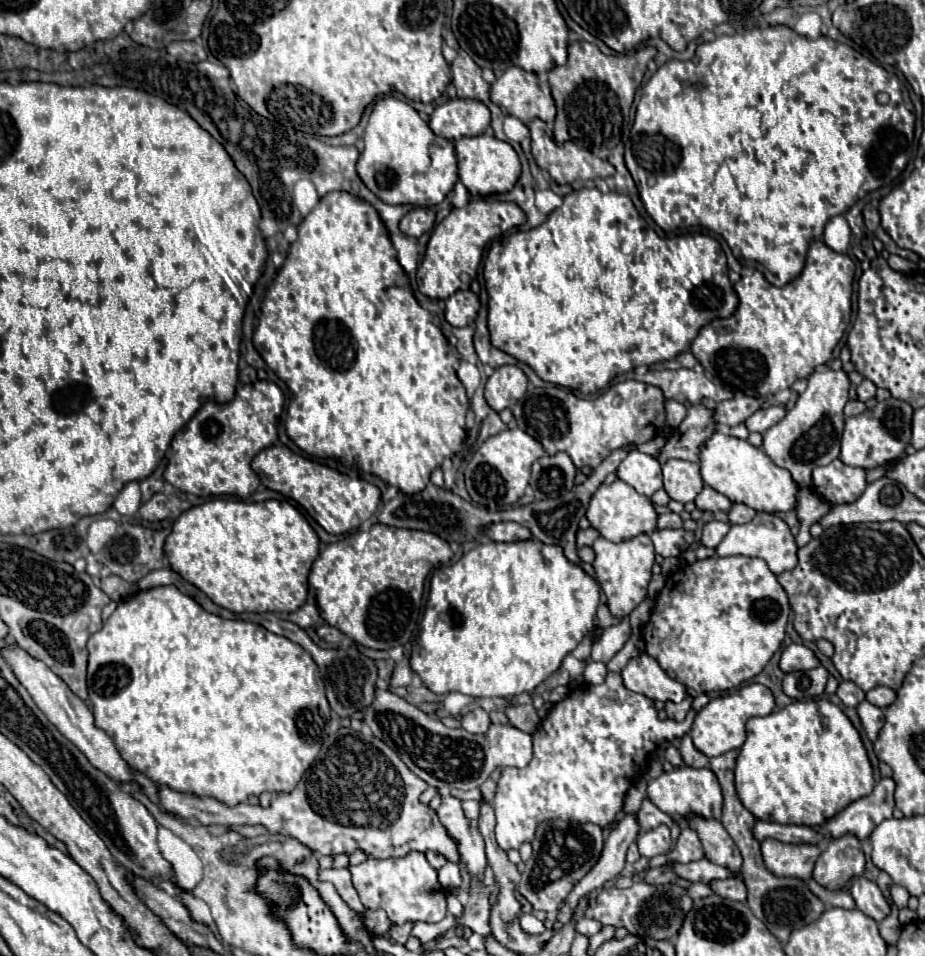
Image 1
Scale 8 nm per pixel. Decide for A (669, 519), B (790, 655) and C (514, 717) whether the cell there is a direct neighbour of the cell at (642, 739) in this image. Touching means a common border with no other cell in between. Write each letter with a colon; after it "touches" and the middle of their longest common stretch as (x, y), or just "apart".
A: apart
B: apart
C: touches (536, 728)

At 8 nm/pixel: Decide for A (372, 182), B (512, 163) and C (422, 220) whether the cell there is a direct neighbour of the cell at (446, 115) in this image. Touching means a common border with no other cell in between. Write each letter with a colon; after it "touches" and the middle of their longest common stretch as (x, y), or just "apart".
A: touches (437, 134)
B: touches (470, 136)
C: apart

